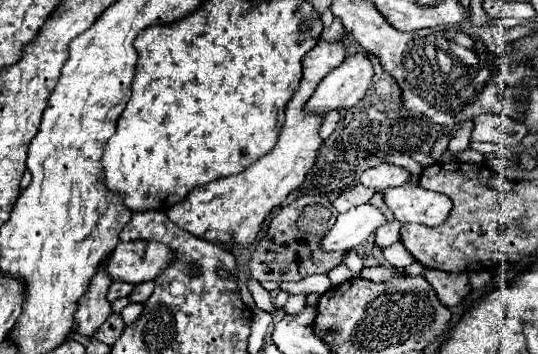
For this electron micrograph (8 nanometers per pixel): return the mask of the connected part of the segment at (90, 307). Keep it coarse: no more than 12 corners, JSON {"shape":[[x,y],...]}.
{"shape":[[109,259],[93,275],[87,293],[77,301],[75,329],[93,337],[111,305],[105,299],[111,277]]}

